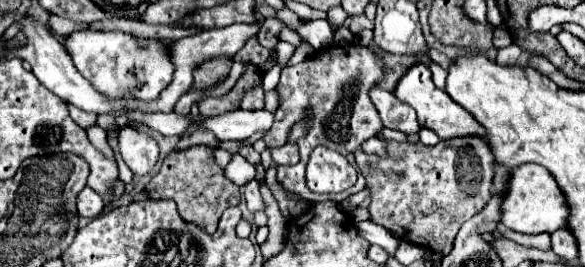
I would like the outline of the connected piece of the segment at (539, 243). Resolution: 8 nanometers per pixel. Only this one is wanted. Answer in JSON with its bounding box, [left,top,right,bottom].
[497,224,551,250]

